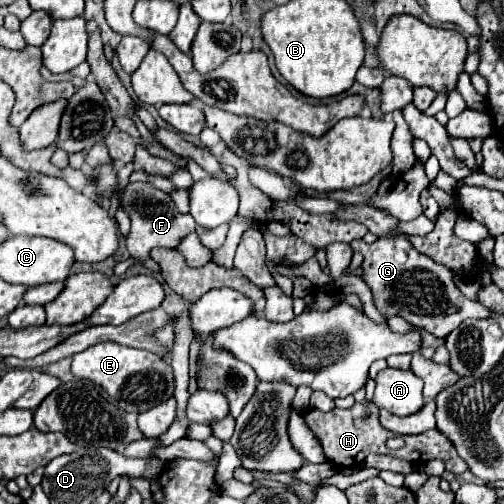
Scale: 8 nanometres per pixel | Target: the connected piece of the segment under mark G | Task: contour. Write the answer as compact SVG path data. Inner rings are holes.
M377 238L373 244L363 240L351 242L353 252L363 254L363 280L371 288L375 308L385 316L401 316L409 324L421 326L435 336L447 336L467 318L487 318L491 310L461 294L449 268L417 252L407 238ZM417 272L419 274L413 274Z

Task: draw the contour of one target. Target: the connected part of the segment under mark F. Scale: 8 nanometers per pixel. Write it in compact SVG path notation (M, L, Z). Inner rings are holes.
M135 182L129 184L121 194L121 204L131 216L131 232L125 238L127 250L131 258L135 258L141 266L145 266L152 273L160 273L159 265L150 256L151 248L163 246L163 248L175 248L183 236L196 230L196 222L190 213L182 214L175 208L171 198L157 190L155 186L147 182Z

